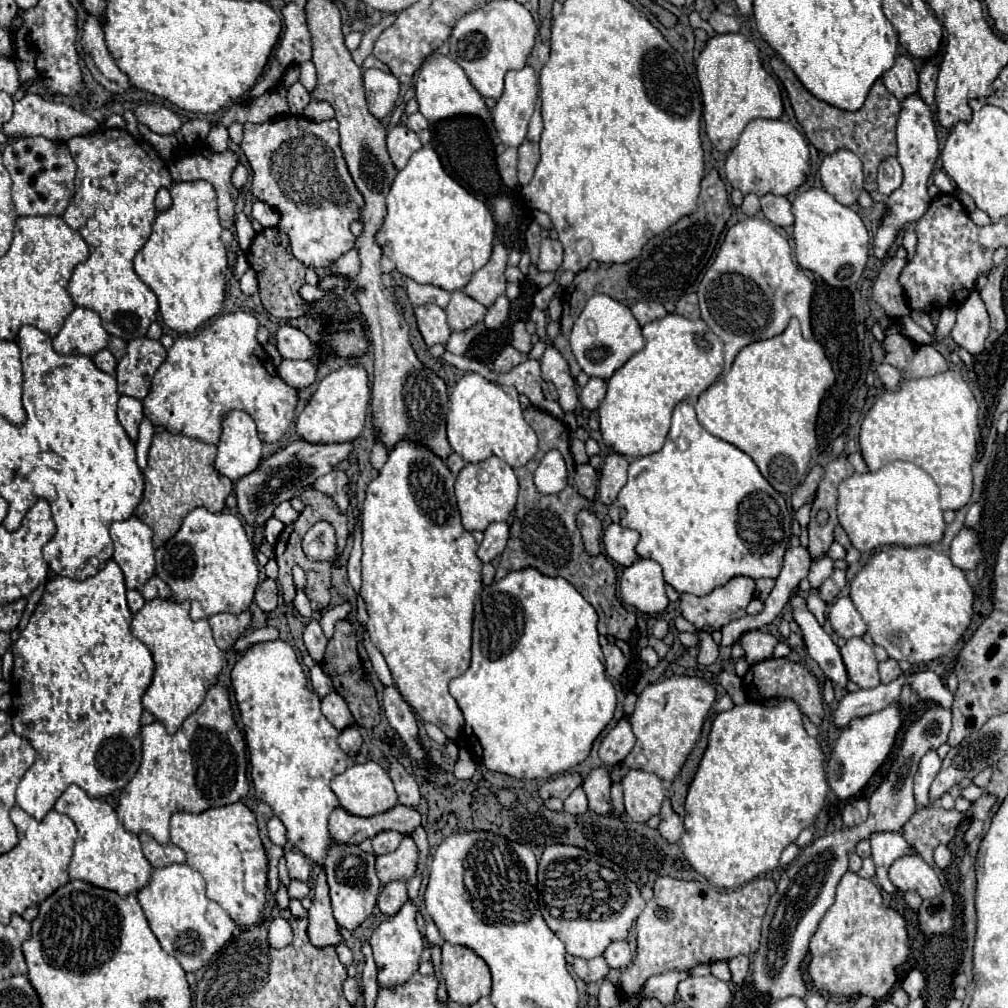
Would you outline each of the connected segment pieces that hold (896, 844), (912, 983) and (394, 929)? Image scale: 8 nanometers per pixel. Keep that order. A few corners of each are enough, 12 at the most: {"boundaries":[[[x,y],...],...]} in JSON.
{"boundaries":[[[879,832],[869,838],[877,882],[895,892],[887,870],[901,856],[917,850],[897,832]],[[911,970],[901,988],[913,998],[921,996],[925,976]],[[417,906],[385,918],[369,944],[377,984],[393,990],[421,962]]]}

